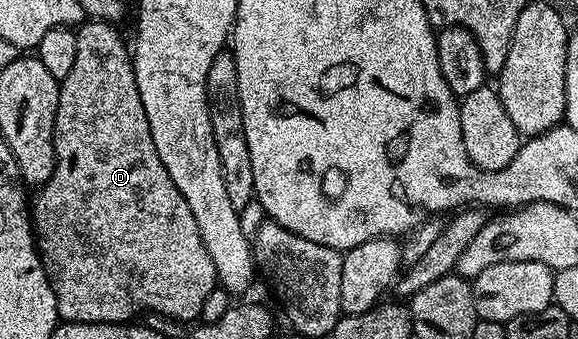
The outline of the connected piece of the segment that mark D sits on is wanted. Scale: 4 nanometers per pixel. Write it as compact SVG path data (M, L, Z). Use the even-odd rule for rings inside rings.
M86 21L76 28L75 65L71 65L71 73L60 80L59 105L55 113L55 129L53 144L55 145L55 169L47 182L42 183L37 195L31 199L31 222L37 244L37 253L41 264L49 278L51 289L55 293L57 314L66 323L124 323L132 320L132 315L160 315L166 321L182 321L181 319L200 320L203 303L207 295L218 286L215 265L211 265L211 257L203 245L203 237L199 237L199 225L195 225L195 213L191 213L191 205L183 201L183 193L175 189L175 181L167 173L163 161L159 161L159 153L155 149L155 141L151 141L151 125L147 125L147 113L143 109L143 101L139 97L139 85L135 85L133 72L133 56L130 48L121 40L118 28L111 23Z

